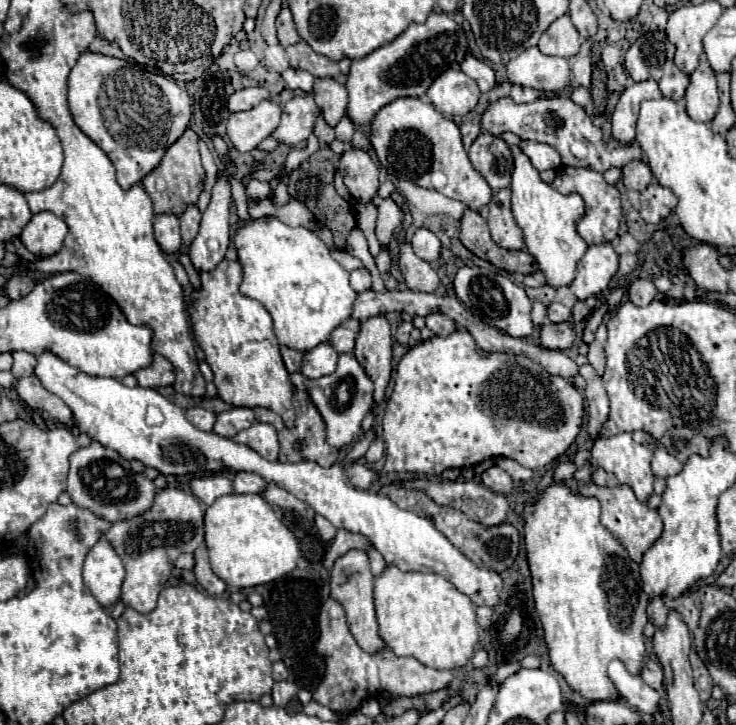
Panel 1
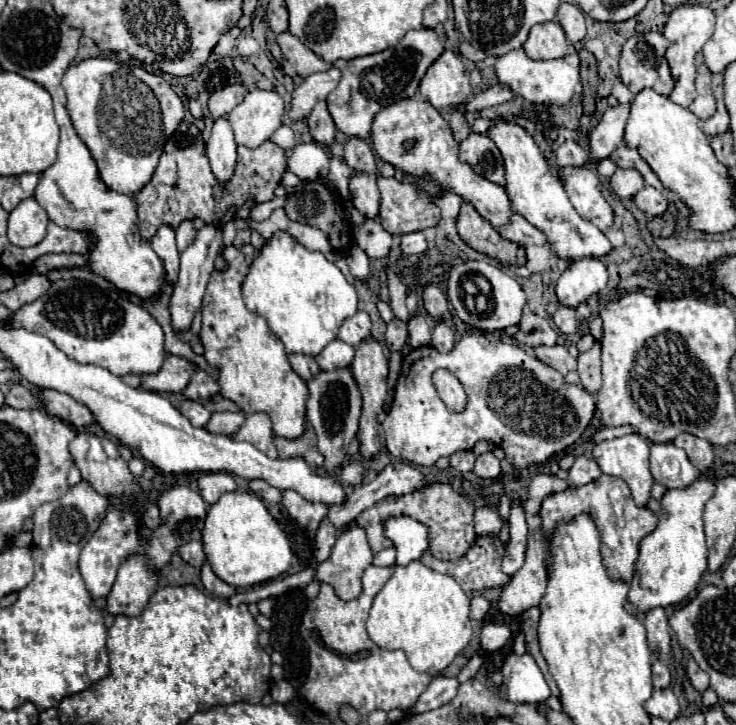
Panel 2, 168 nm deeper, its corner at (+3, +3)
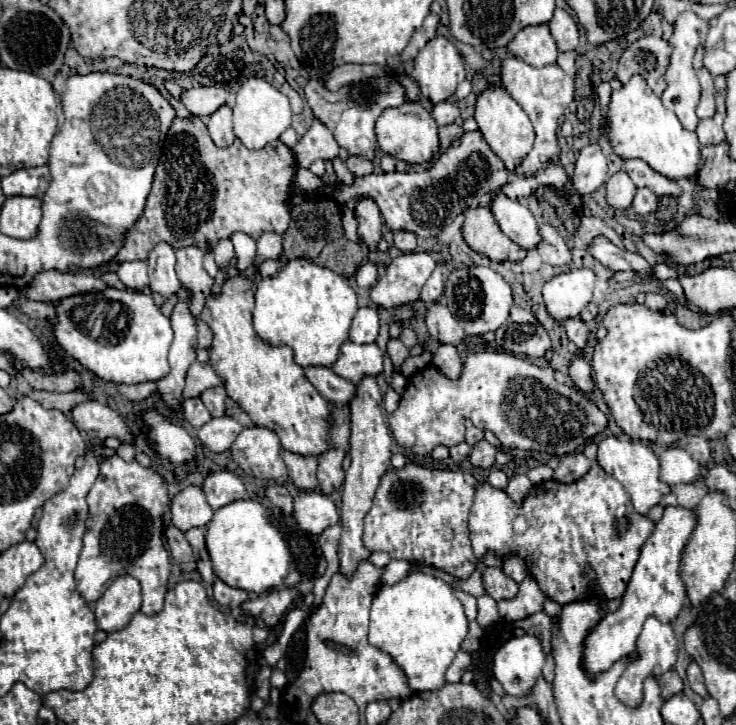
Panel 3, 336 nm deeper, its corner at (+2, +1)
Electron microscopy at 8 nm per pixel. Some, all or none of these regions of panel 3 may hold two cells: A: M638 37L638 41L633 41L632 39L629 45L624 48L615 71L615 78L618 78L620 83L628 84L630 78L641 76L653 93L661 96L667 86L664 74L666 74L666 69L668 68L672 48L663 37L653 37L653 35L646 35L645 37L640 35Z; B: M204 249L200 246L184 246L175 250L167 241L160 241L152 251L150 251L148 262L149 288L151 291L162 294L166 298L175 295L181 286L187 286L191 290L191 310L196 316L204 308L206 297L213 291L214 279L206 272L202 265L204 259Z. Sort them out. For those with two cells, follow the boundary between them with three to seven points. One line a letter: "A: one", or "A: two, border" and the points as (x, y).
A: one
B: two, border (176, 250), (174, 270), (181, 285)

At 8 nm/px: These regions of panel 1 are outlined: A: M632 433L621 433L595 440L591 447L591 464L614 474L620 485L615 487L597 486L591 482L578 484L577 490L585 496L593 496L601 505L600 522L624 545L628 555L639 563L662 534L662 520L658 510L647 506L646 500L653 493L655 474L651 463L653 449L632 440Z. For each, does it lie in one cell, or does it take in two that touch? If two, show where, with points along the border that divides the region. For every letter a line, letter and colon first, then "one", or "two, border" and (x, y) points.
A: two, border (620, 485), (627, 485), (645, 503)

